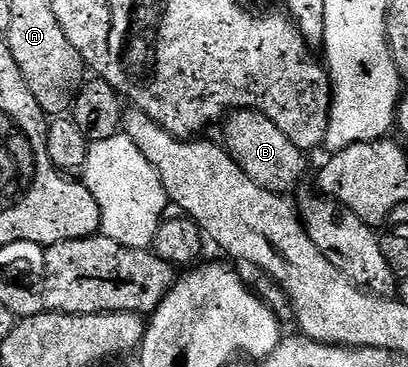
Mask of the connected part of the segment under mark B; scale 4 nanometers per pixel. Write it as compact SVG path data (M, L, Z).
M236 109L227 116L224 127L223 146L226 148L228 156L262 189L266 189L275 195L287 196L288 191L292 191L304 179L304 174L308 171L309 156L270 117L266 117L260 111L250 111L247 109Z

